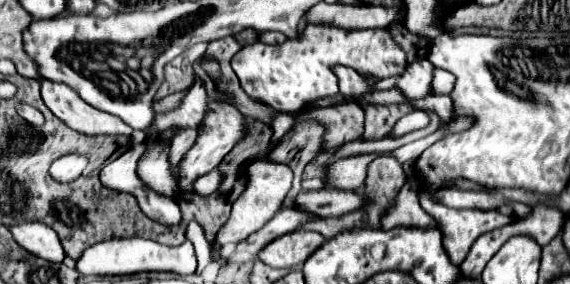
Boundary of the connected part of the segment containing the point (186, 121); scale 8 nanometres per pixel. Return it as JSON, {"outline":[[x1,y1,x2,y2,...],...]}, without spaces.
{"outline":[[197,71,197,83,191,87,191,91,185,95,183,103,177,107,177,111,171,111,167,115,155,115,151,129,163,131,167,127,199,127,209,107,209,99,203,87,203,73]]}

